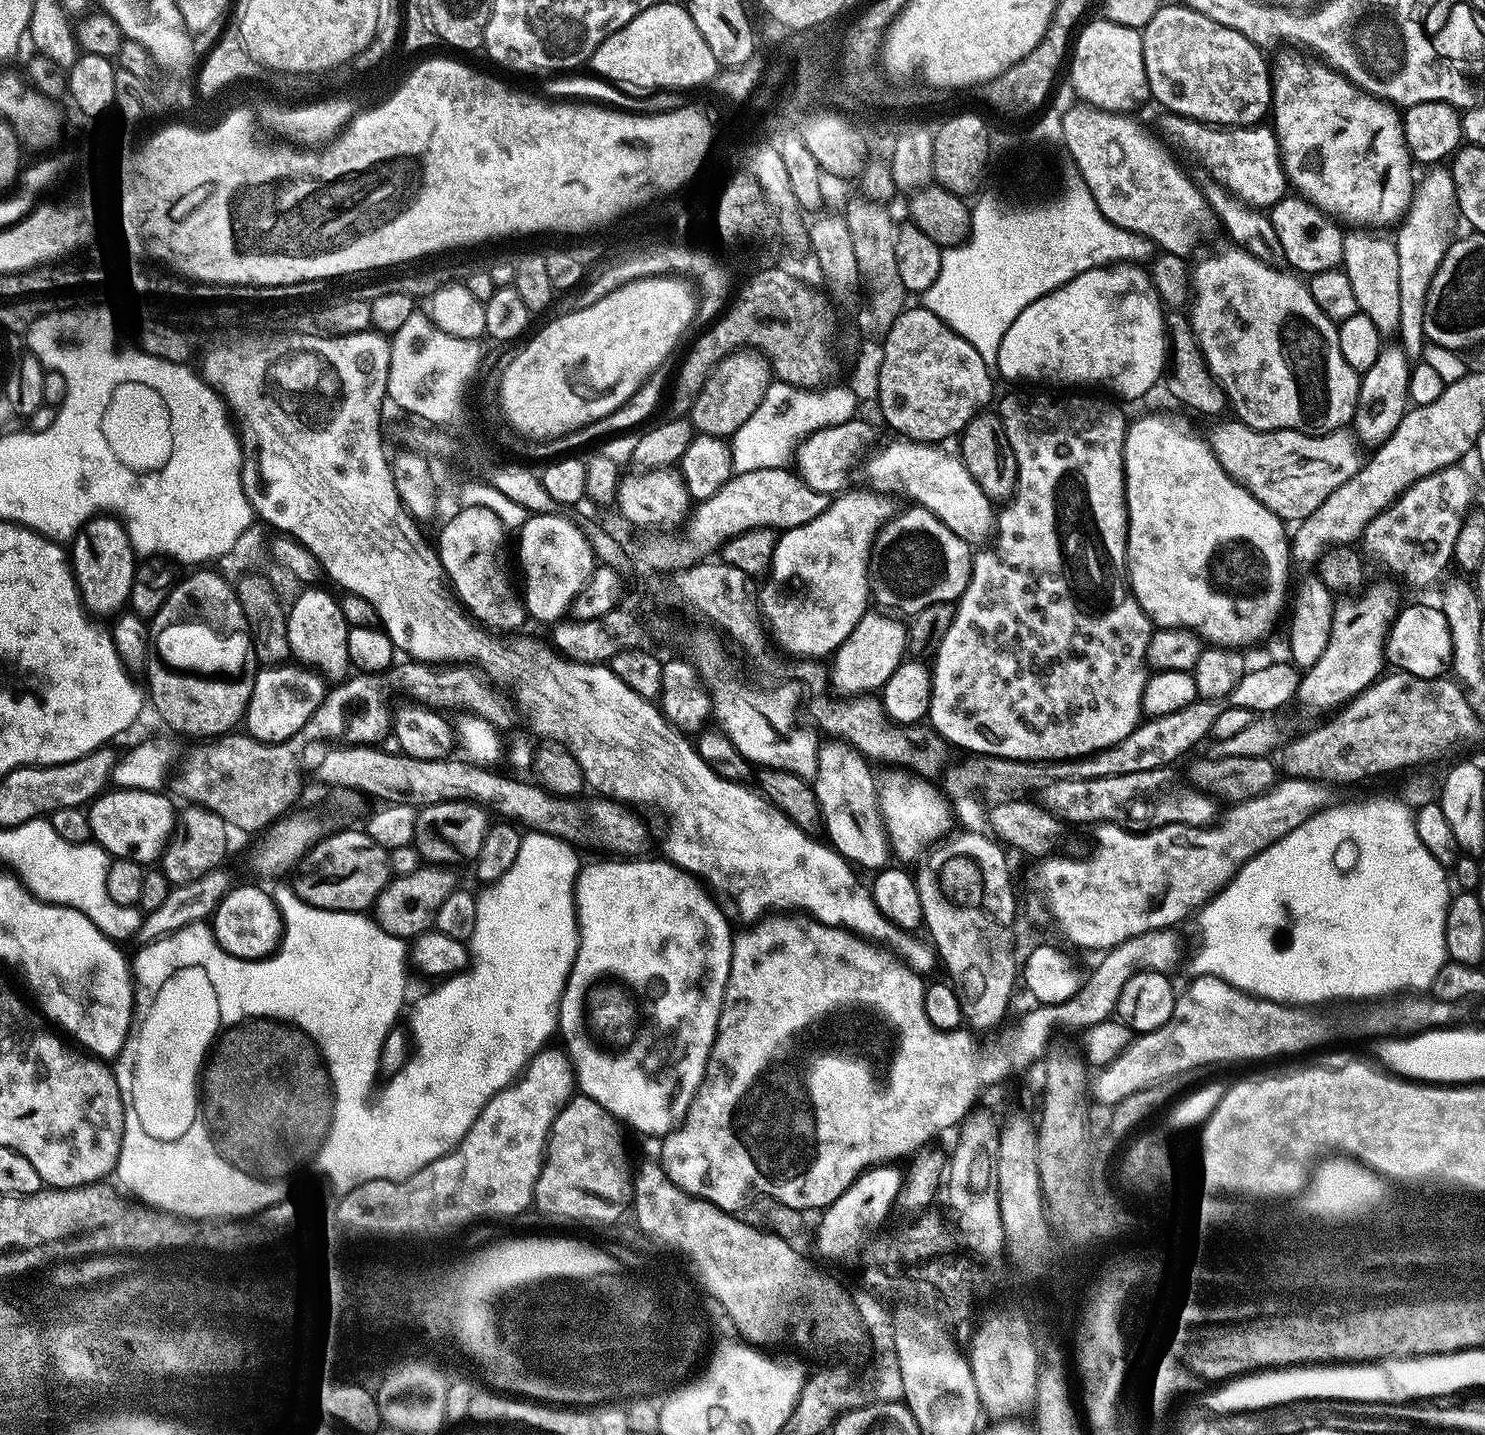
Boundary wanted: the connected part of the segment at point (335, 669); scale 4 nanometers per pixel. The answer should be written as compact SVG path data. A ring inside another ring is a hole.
M308 588L293 604L290 604L287 614L288 641L292 656L299 663L311 666L329 681L343 682L349 679L350 650L346 650L346 638L350 621L344 617L339 602L320 588Z

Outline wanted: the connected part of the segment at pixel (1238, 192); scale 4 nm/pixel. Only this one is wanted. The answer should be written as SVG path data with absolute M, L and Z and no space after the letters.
M1176 116L1172 128L1176 136L1188 148L1204 152L1204 160L1212 167L1211 179L1228 191L1233 192L1240 200L1245 200L1253 208L1271 209L1273 204L1283 200L1290 185L1284 174L1284 162L1280 154L1280 143L1276 141L1275 131L1266 126L1213 126L1202 120L1190 120L1187 116Z

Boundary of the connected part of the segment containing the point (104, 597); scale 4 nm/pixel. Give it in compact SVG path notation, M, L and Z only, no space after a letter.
M97 514L84 523L84 527L76 533L71 541L70 563L72 573L76 575L76 584L80 588L80 597L91 613L112 612L111 614L116 614L128 604L128 595L132 589L138 563L138 553L132 549L127 530L115 515Z

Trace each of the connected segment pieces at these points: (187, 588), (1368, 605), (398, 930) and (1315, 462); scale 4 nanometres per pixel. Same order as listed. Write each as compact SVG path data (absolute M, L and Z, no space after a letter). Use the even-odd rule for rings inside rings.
M206 569L191 571L194 573L173 585L166 602L151 619L150 630L154 642L161 638L162 632L177 627L208 628L208 631L215 633L216 636L220 636L220 632L224 632L224 636L232 636L232 628L236 628L236 632L244 632L244 636L249 634L249 624L240 624L240 620L248 619L241 603L238 602L235 587L225 578L224 588L216 588L216 580L219 580L222 574L213 569ZM220 592L228 592L228 596L220 596ZM172 612L176 612L176 616L172 616ZM232 620L236 620L236 624L232 624Z
M1367 596L1360 598L1365 600L1357 599L1355 602L1345 603L1348 604L1345 608L1335 609L1326 654L1301 675L1300 688L1296 692L1299 703L1304 703L1316 712L1327 713L1347 704L1380 679L1386 668L1384 642L1392 626L1394 608L1392 612L1392 604L1388 600L1375 600L1374 597Z
M421 866L414 874L389 880L374 905L376 923L386 934L394 934L405 942L429 931L435 925L439 908L458 890L456 871L452 866Z
M1234 418L1223 420L1219 421L1216 433L1210 436L1220 465L1282 521L1299 522L1314 514L1338 486L1361 470L1362 444L1351 431L1328 432L1324 436L1308 436L1305 432L1285 428L1259 432Z

